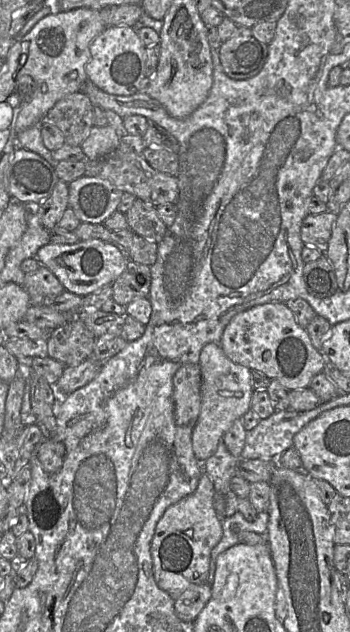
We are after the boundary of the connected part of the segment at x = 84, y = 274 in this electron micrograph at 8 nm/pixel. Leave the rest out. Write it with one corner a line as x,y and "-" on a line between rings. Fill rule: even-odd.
100,239
79,241
75,244
49,243
37,251
36,258
59,279
65,291
82,297
112,285
125,271
130,260
113,242

